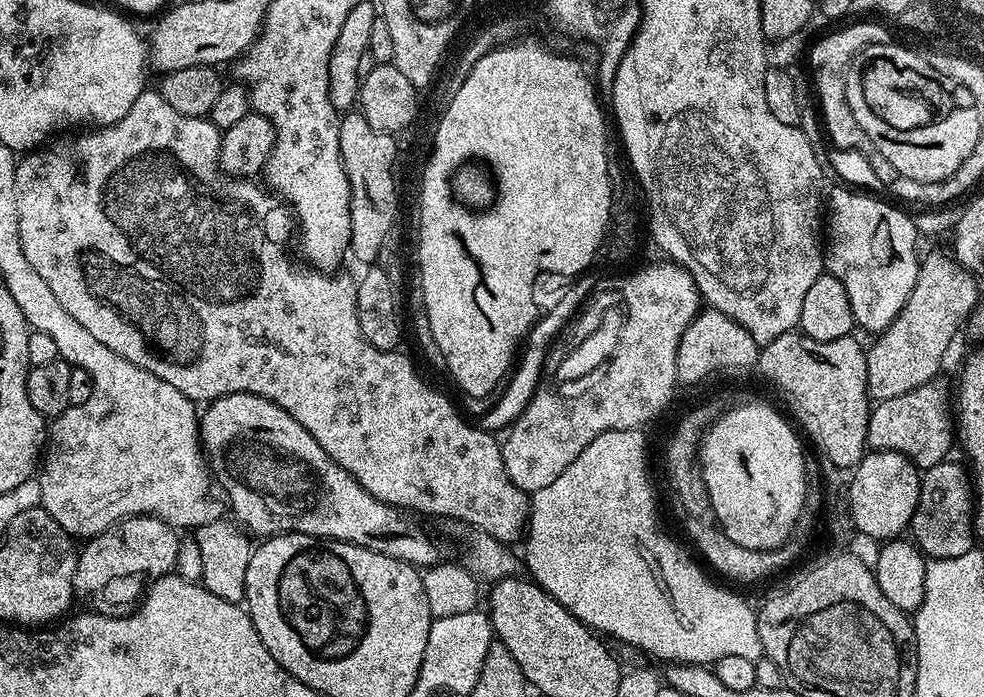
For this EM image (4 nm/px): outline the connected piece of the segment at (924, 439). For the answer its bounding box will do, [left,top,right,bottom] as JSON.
[868,378,954,470]

